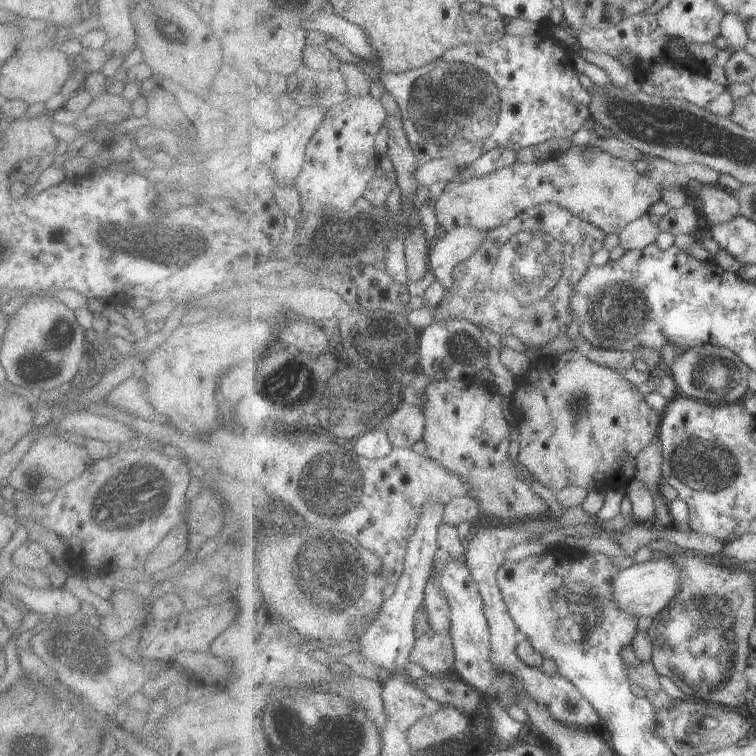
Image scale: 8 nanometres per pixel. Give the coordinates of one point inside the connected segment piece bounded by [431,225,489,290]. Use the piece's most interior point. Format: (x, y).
(447, 253)

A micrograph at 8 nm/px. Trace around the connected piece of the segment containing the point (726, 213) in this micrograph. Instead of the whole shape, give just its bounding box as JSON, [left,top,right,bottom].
[689,179,741,226]

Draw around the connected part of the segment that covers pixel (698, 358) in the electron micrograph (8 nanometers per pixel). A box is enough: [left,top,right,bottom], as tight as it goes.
[669,343,753,404]

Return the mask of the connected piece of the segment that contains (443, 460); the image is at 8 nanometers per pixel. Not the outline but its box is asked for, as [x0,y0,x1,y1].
[425,377,550,523]

